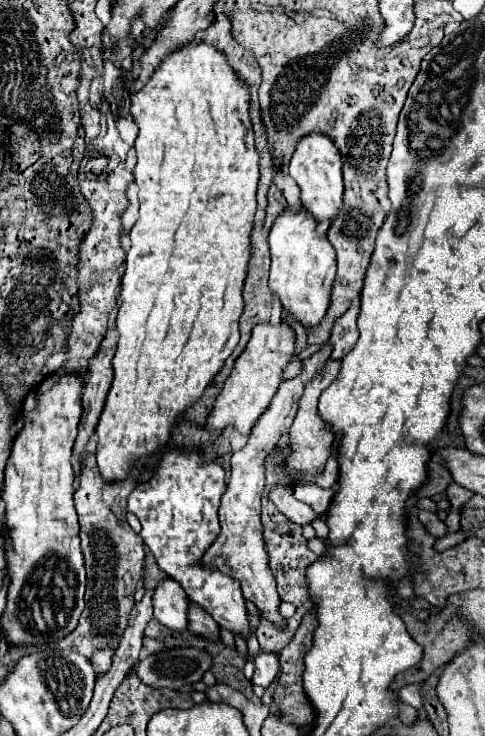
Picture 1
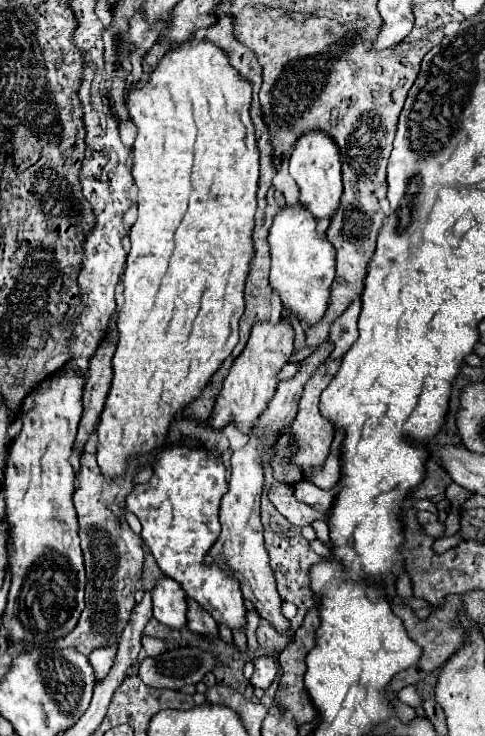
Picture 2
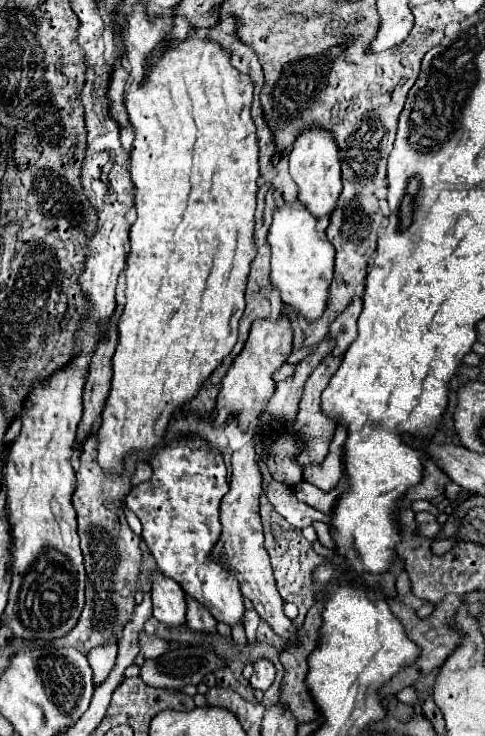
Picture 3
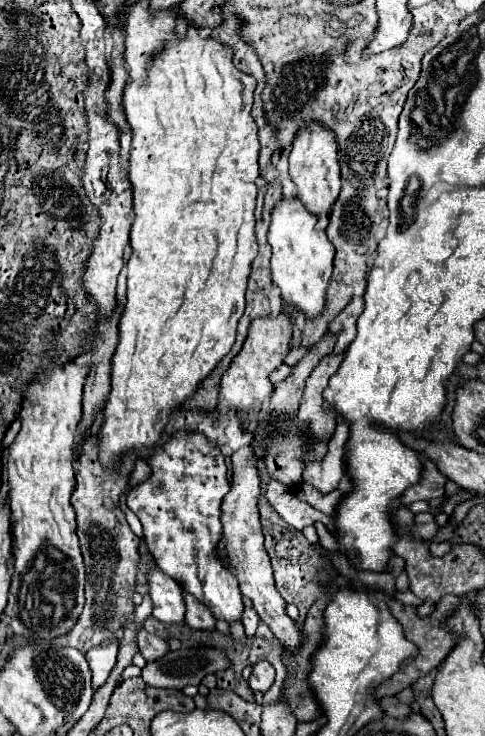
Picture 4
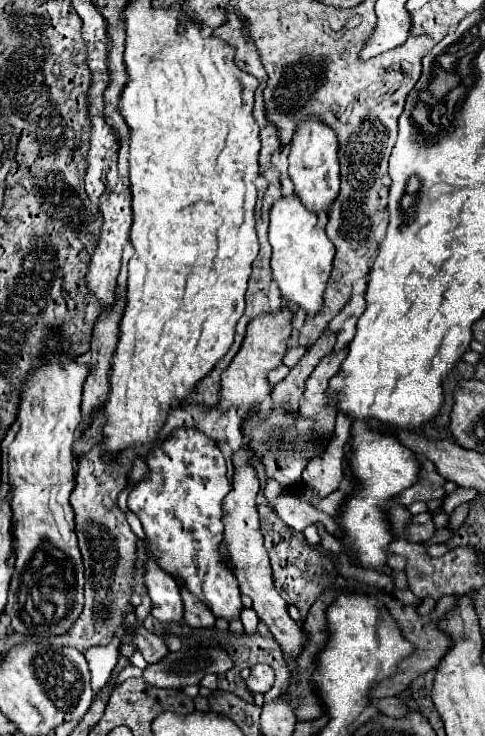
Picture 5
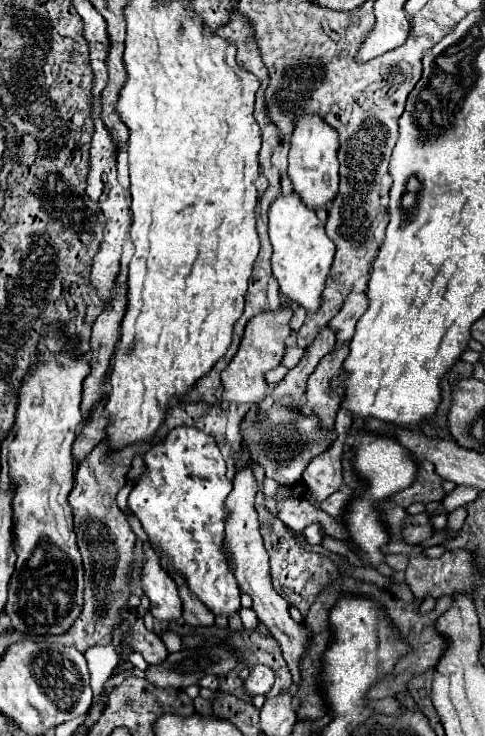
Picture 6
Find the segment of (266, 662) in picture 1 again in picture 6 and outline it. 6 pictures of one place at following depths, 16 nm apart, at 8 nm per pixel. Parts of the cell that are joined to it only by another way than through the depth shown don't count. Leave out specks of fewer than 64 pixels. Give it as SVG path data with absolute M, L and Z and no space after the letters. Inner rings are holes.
M254 666L244 680L244 692L248 696L266 696L274 686L274 672L268 666Z

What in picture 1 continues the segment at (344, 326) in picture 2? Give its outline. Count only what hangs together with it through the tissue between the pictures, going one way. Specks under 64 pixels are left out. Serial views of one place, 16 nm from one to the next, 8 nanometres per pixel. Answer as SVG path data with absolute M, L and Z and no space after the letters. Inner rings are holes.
M356 300L356 304L352 304L352 308L348 308L348 312L344 312L344 316L340 316L340 320L336 320L336 324L332 326L330 344L334 346L334 350L332 350L334 360L342 360L356 344L356 340L358 340L358 328L356 328L358 312L360 312L360 300Z

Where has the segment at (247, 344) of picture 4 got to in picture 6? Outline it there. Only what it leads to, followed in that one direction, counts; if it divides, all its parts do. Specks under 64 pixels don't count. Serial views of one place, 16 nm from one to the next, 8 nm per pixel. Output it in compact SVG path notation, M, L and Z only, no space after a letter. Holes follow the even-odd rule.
M280 306L278 310L268 310L256 314L252 320L248 320L240 348L232 362L222 370L222 408L228 408L230 404L250 404L250 402L262 402L268 394L268 384L264 380L264 374L278 366L284 356L284 340L290 336L290 322L292 310L290 306Z

